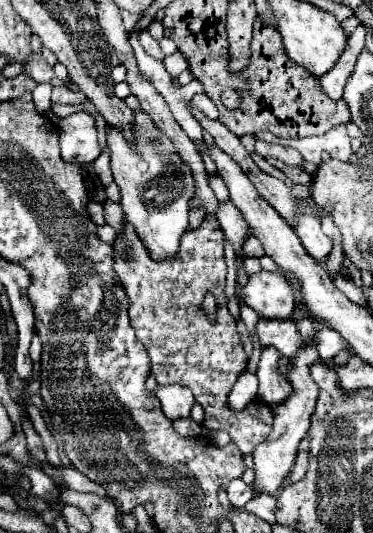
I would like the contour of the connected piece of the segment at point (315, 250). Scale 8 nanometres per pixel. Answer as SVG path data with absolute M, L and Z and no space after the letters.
M310 211L300 215L296 235L300 237L308 255L314 257L316 261L324 261L328 257L328 253L332 251L332 239L328 235L324 235L324 231L320 229L318 217L314 217L314 213L310 213Z

